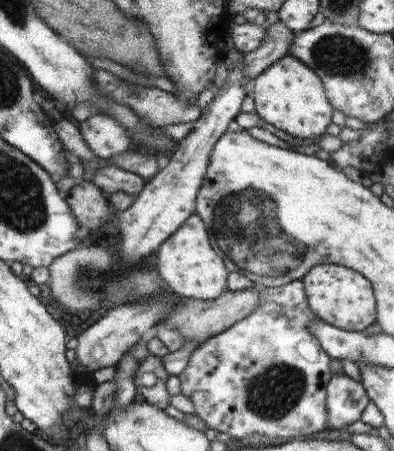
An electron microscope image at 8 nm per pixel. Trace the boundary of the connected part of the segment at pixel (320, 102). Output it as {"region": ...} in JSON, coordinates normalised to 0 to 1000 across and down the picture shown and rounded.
{"region":[[[726,120],[711,135],[668,157],[642,180],[632,202],[660,264],[751,308],[797,313],[843,273],[843,248],[850,242],[827,215],[820,182],[794,153],[736,120]]]}

